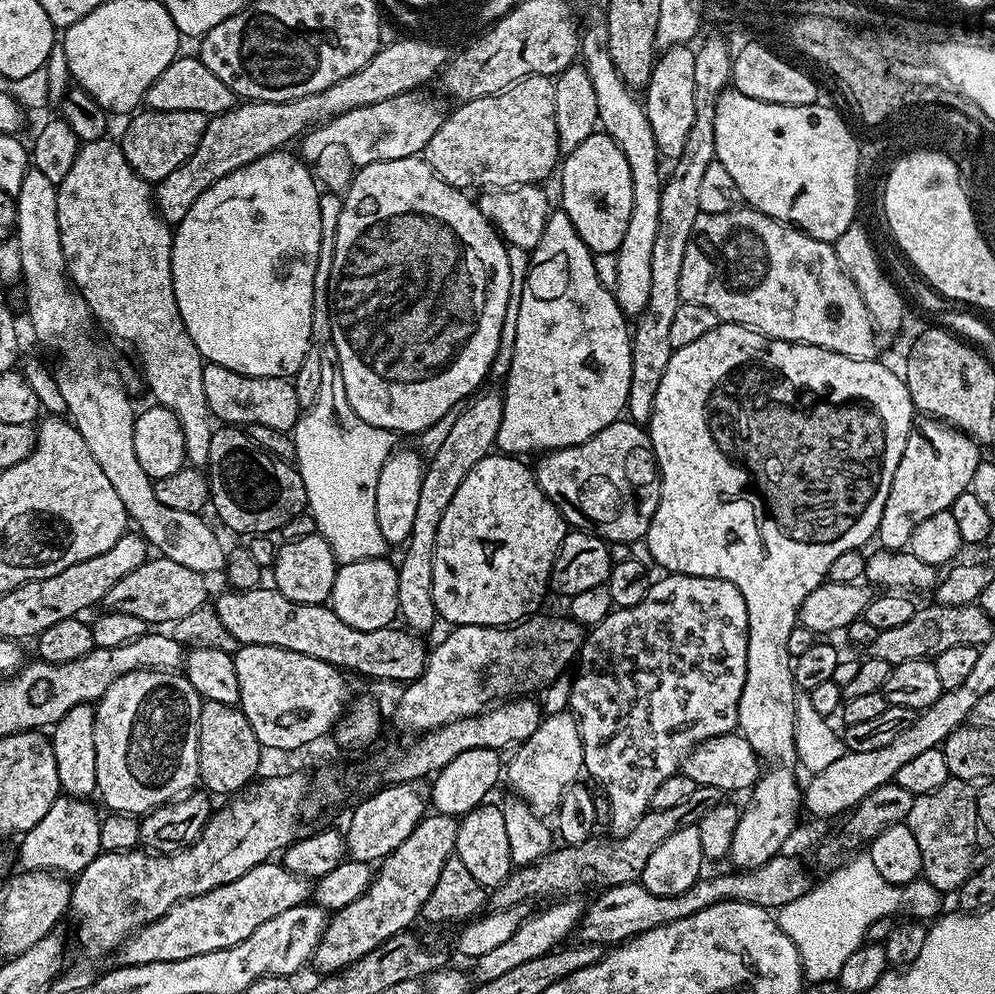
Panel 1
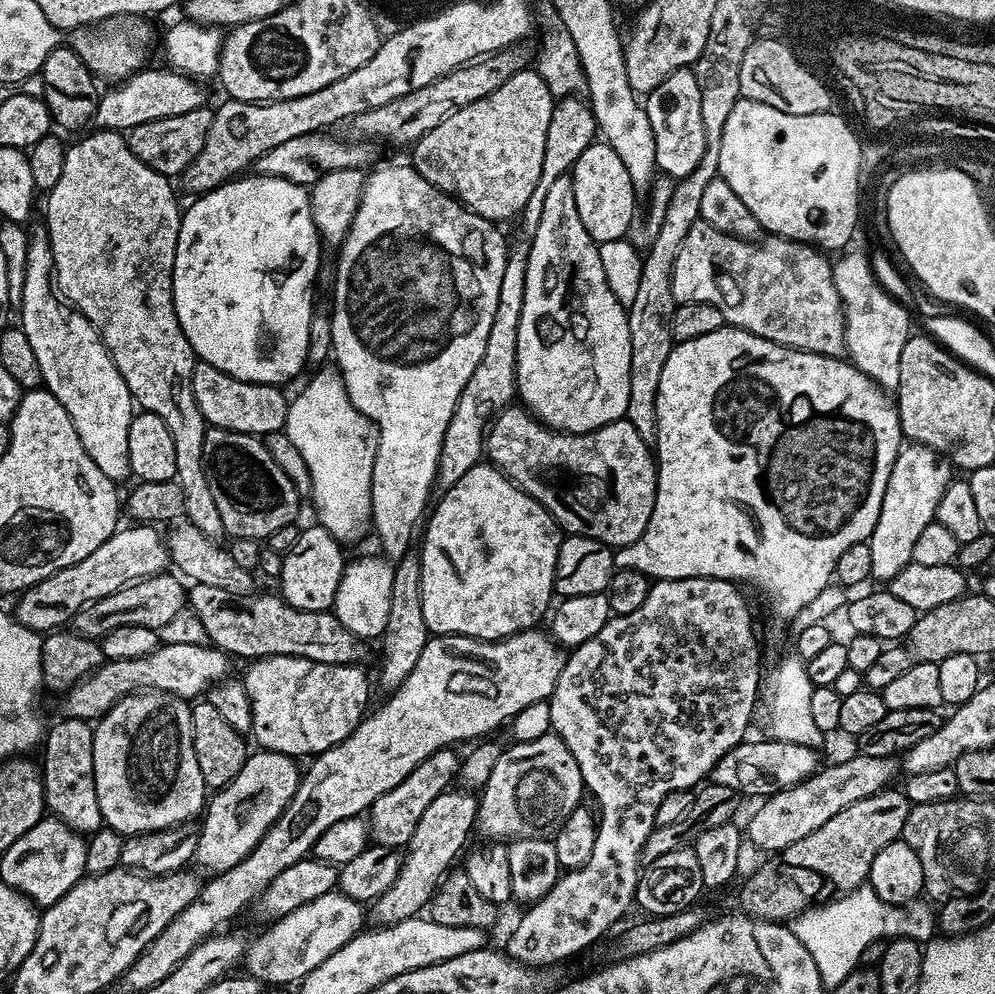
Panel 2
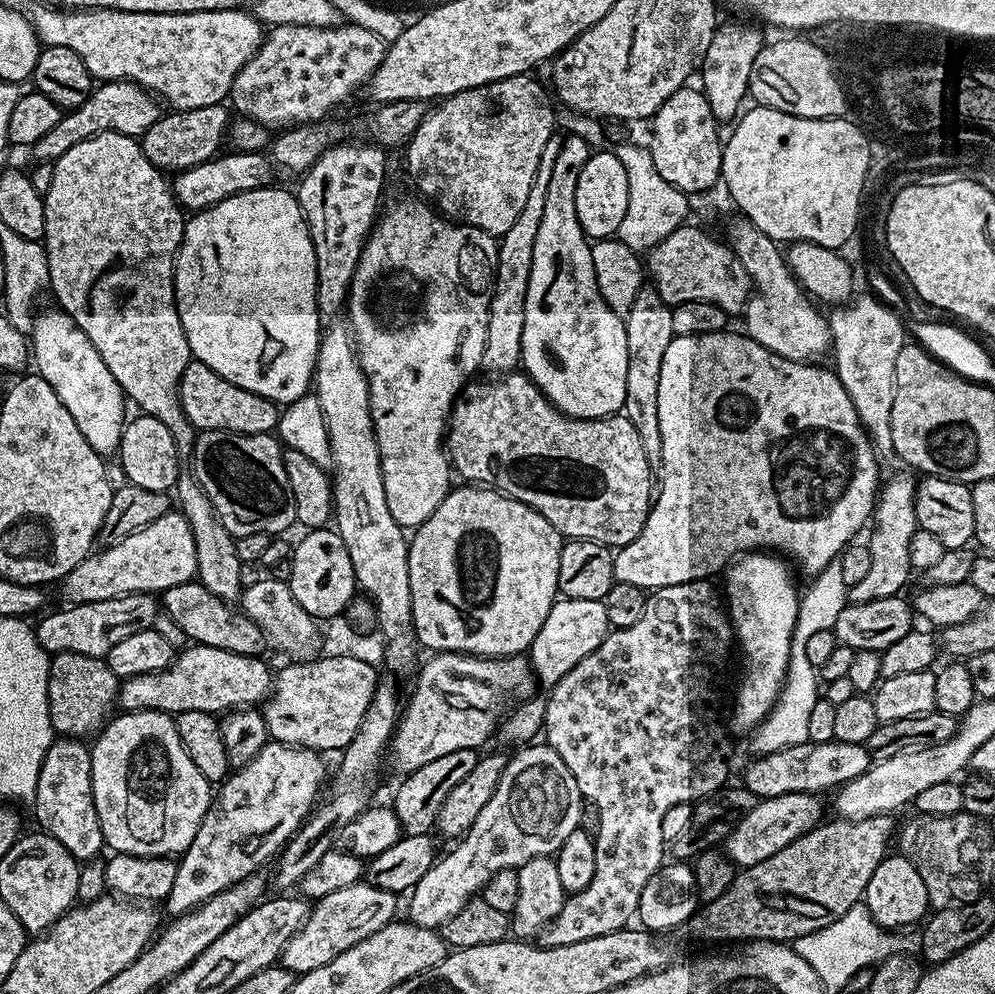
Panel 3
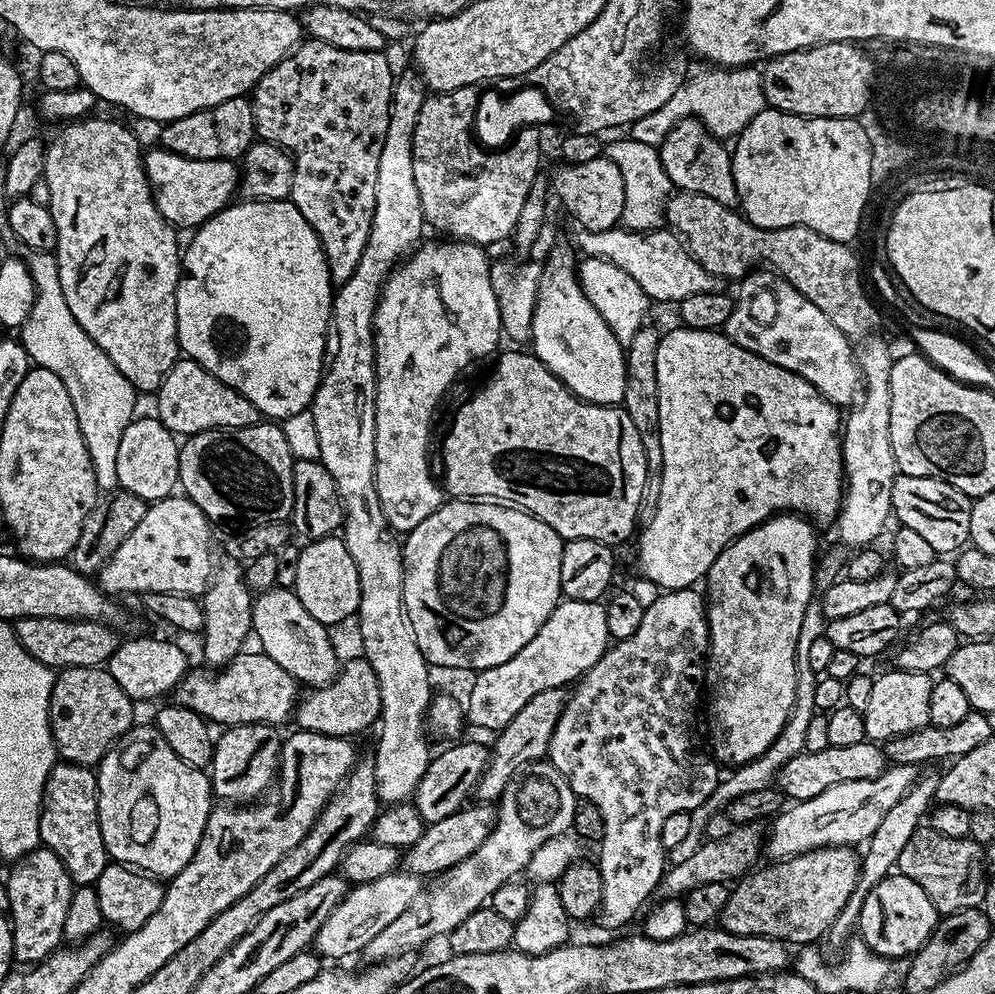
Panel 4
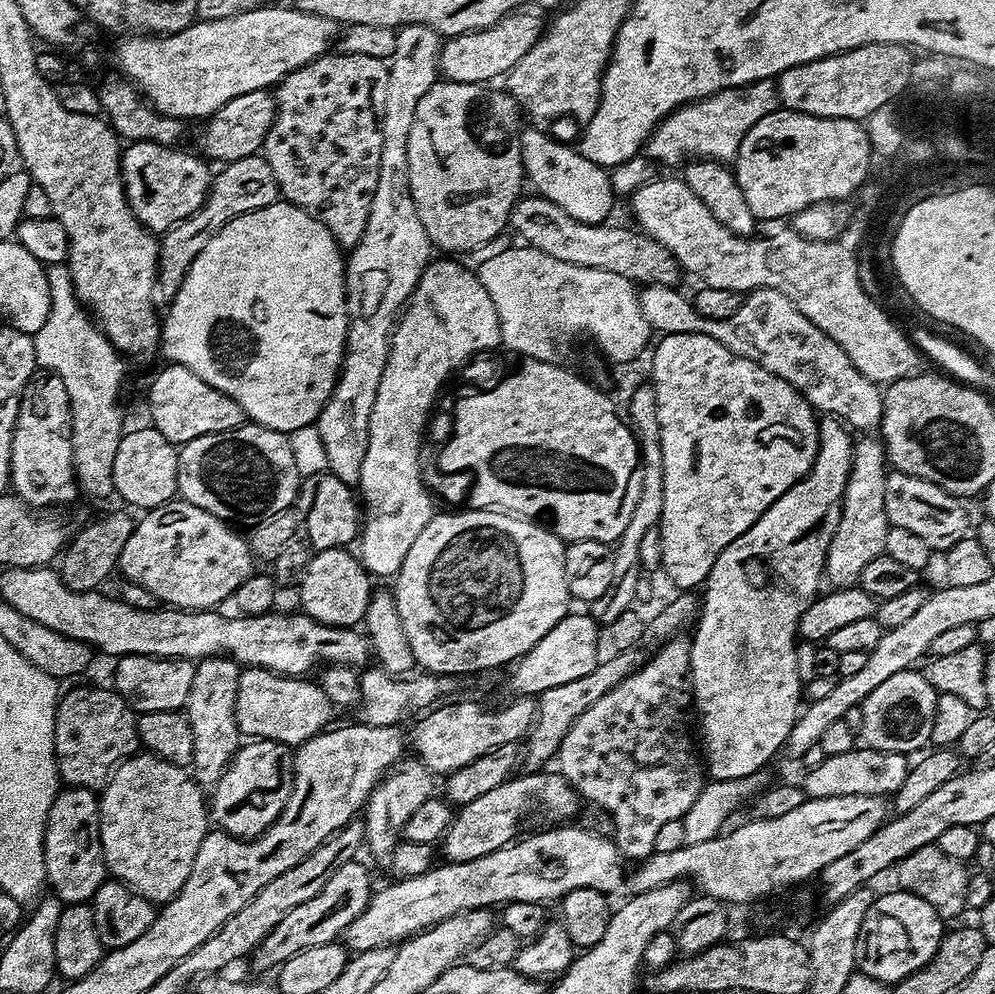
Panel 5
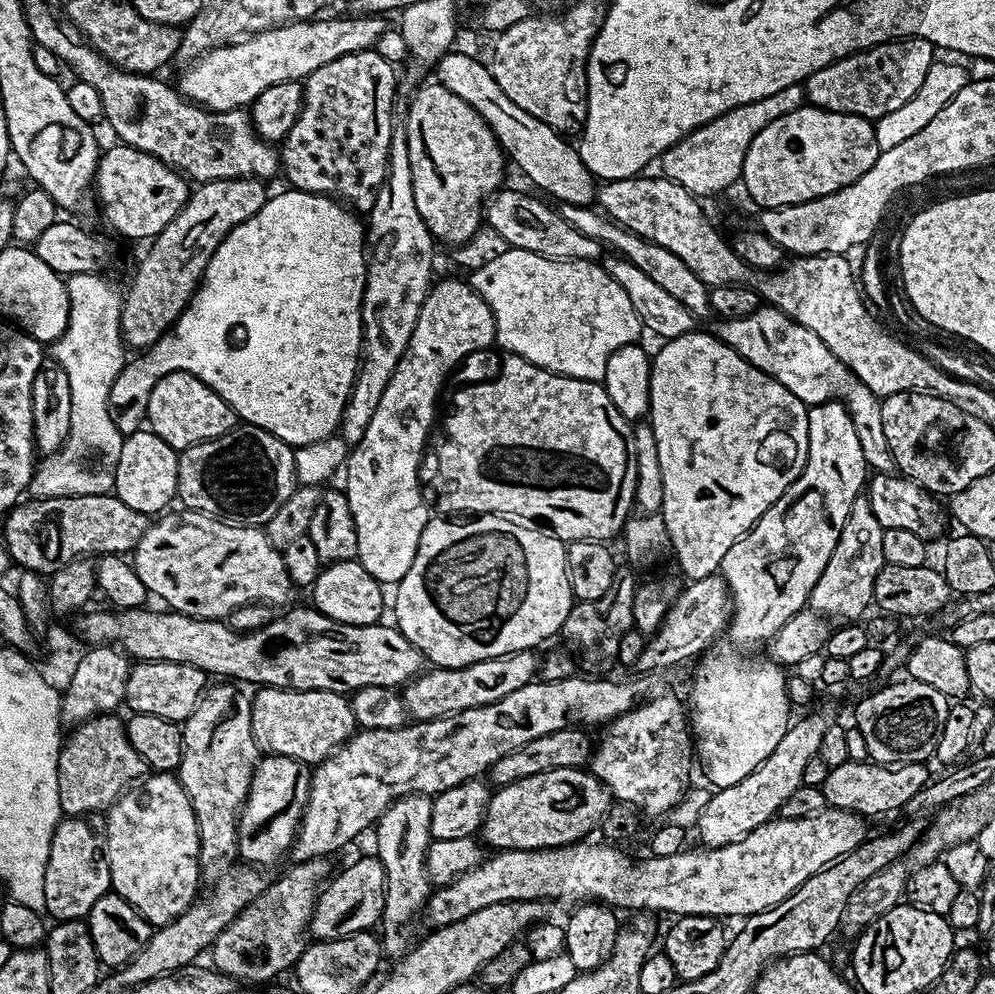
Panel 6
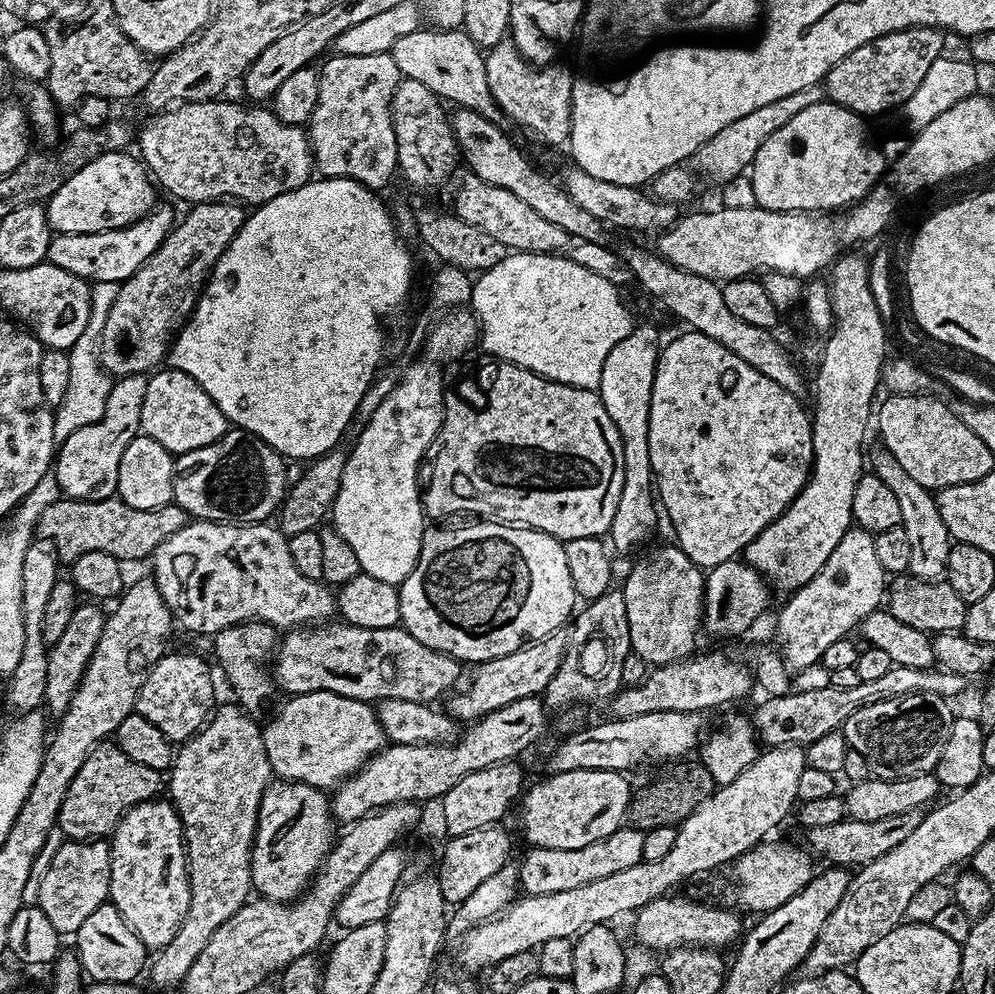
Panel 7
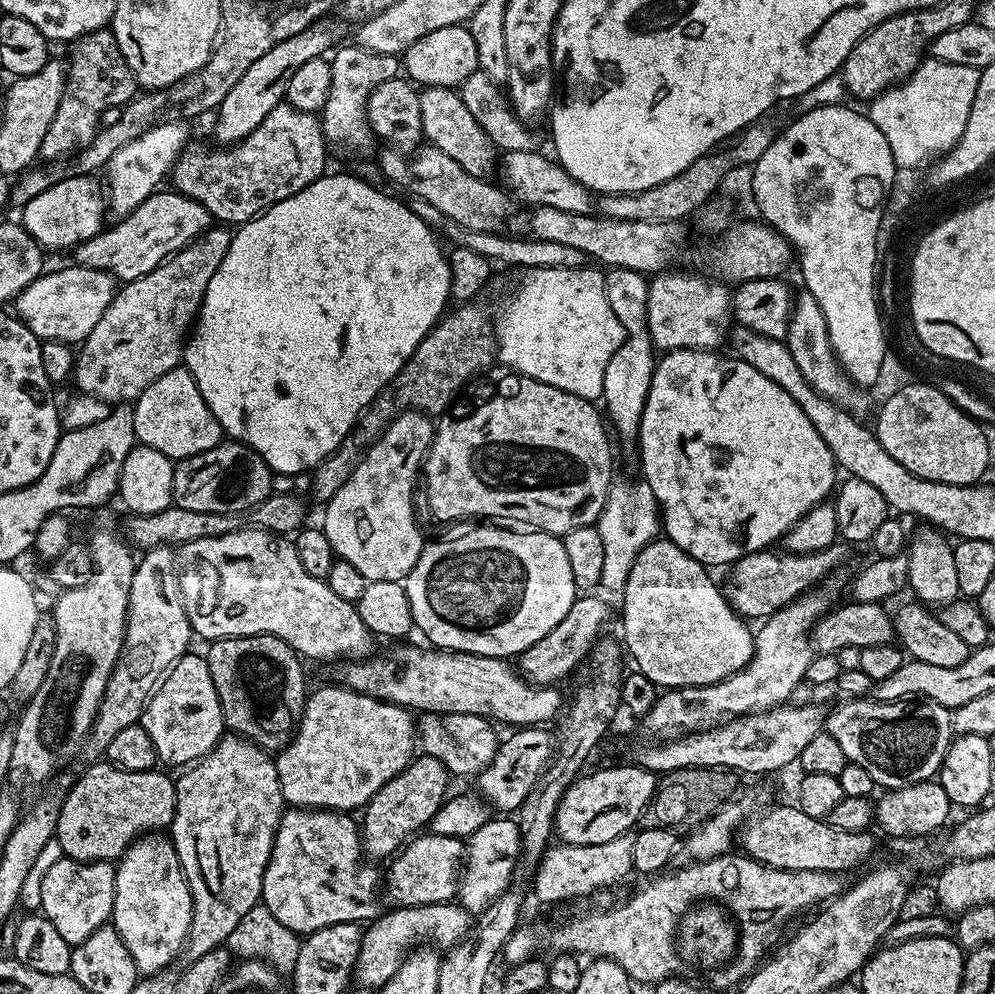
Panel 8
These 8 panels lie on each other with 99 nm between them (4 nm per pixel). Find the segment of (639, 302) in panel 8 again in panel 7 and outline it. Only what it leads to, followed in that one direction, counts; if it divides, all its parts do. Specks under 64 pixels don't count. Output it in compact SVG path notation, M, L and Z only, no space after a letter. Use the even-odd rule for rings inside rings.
M637 323L630 335L607 354L598 386L606 412L614 422L623 444L622 494L619 495L618 507L608 533L611 547L617 555L640 549L653 536L660 515L654 499L654 477L649 454L650 402L660 349L657 340L658 332L654 327Z

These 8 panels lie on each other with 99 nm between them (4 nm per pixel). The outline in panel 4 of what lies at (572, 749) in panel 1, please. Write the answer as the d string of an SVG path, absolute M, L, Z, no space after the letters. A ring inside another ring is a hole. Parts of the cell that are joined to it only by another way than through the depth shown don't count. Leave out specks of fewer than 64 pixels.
M547 759L525 764L500 795L496 824L486 842L482 842L482 846L478 846L470 858L446 870L429 892L427 889L423 899L408 907L406 914L398 914L398 918L394 918L394 922L390 922L382 934L366 942L363 959L379 962L412 954L415 948L422 947L435 936L447 937L454 926L462 922L462 918L470 918L474 910L485 907L491 901L494 890L509 880L517 879L527 869L530 858L534 858L534 852L540 846L550 842L550 838L565 835L571 829L577 799L570 782L566 782L564 775Z

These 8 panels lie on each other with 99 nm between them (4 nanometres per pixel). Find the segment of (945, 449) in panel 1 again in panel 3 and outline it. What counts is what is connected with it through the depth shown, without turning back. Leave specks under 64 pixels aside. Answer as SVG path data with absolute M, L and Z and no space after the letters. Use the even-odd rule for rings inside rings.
M903 471L897 476L890 477L889 480L887 477L879 489L876 506L870 517L872 537L867 537L866 540L870 550L870 571L867 572L866 578L862 578L862 582L858 582L858 586L848 589L848 599L851 603L870 602L874 598L890 598L903 593L908 575L913 575L910 538L914 538L918 527L916 523L918 480L917 477L912 477L915 475L911 471Z

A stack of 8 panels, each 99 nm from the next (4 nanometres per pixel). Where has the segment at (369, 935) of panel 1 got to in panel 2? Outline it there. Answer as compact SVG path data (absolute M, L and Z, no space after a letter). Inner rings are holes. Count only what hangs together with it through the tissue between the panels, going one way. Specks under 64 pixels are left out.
M449 790L438 794L438 798L434 798L430 806L426 806L426 811L423 812L406 846L406 851L403 853L404 864L400 867L398 878L394 880L394 886L390 886L390 890L386 890L386 894L379 896L371 905L370 916L371 919L372 916L376 919L373 921L377 925L397 924L417 915L421 911L420 907L423 904L425 907L436 895L446 873L453 867L451 864L455 862L456 855L463 850L472 828L474 832L478 824L476 819L477 797L471 791L461 791Z

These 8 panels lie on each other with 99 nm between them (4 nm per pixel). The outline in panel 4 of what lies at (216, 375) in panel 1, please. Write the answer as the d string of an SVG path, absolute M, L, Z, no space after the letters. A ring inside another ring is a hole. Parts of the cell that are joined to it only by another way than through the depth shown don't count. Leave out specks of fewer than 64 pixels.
M181 358L176 361L166 378L154 393L155 415L177 437L196 436L211 428L241 428L261 423L259 410L238 390L226 386L214 374L210 374L197 360Z

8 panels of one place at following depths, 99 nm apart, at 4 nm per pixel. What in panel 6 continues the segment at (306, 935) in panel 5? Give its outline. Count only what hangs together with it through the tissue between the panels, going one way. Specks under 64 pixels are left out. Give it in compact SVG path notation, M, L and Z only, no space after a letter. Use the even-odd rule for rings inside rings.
M374 854L360 856L349 868L342 869L336 877L334 876L316 897L312 920L308 924L309 933L316 940L337 940L355 932L375 929L384 915L382 862Z

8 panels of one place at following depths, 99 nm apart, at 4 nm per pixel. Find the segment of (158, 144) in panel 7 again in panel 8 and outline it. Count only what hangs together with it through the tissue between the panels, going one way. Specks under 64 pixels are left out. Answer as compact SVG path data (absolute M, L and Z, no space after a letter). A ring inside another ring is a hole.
M288 103L274 106L258 130L254 130L248 137L238 144L227 146L211 146L193 143L181 152L173 165L170 180L173 180L175 191L188 196L194 202L202 202L206 206L209 217L224 226L239 226L248 220L253 220L270 206L298 194L298 190L306 190L306 186L314 183L319 176L325 175L324 163L328 160L329 145L324 139L324 131L320 125L317 113L298 110Z

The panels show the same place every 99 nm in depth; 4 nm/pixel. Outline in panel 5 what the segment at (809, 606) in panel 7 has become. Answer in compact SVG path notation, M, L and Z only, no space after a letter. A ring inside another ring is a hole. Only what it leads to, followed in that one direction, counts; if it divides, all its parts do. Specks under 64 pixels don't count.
M879 439L855 441L852 450L852 469L846 482L842 514L838 530L830 538L824 559L823 575L832 588L851 588L857 583L867 563L884 555L889 522L886 518L886 478L890 471L887 451Z

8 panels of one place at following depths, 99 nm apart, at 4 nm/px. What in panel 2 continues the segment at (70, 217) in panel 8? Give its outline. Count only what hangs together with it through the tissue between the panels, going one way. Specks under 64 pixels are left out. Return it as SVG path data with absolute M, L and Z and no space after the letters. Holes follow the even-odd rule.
M311 132L302 138L290 138L287 142L274 146L274 150L266 150L262 158L258 158L254 165L255 171L261 176L286 178L286 182L294 182L311 186L327 172L346 170L347 168L367 169L375 165L377 145L372 142L357 142L351 138L335 140L324 132ZM373 163L373 164L372 164ZM367 164L372 164L368 165Z

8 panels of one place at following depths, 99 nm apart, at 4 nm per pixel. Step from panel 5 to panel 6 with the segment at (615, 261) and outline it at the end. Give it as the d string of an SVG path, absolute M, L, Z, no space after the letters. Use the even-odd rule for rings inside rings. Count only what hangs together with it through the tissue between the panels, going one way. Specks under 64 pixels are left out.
M507 188L497 192L487 201L484 219L487 227L502 234L509 248L530 250L534 254L542 254L551 260L596 262L601 259L602 246L594 238L588 238L581 231L574 230L574 226L570 226L570 222L566 222L566 218L562 218L562 214L551 203L545 202L539 195L527 196L524 192L515 192L514 189Z

